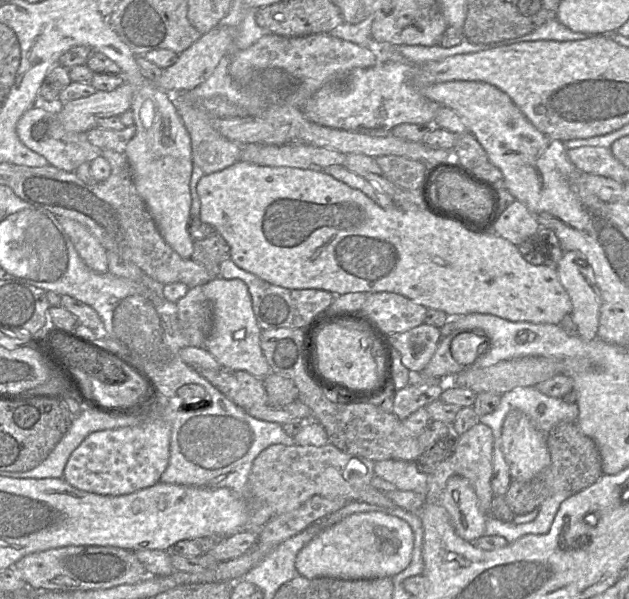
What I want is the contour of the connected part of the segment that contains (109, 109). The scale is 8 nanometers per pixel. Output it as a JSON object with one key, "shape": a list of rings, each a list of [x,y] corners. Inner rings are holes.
{"shape":[[[124,83],[113,91],[96,91],[93,95],[63,105],[58,119],[68,132],[86,133],[98,120],[120,116],[131,109],[135,88]]]}

